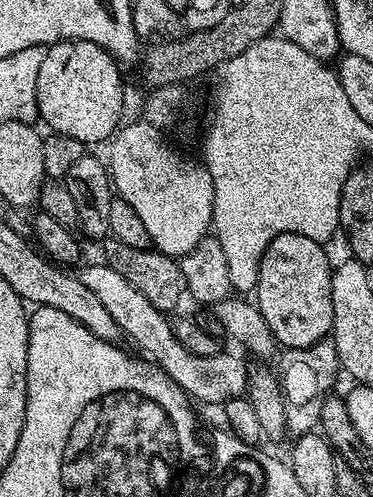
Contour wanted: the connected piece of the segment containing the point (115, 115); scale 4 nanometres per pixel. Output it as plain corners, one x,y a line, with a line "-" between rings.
62,40
48,48
46,58
38,69
39,119
49,124
53,133
78,138
85,146
99,140
107,141
121,127
120,115
124,112
124,80
120,77
121,65
102,46
89,40

